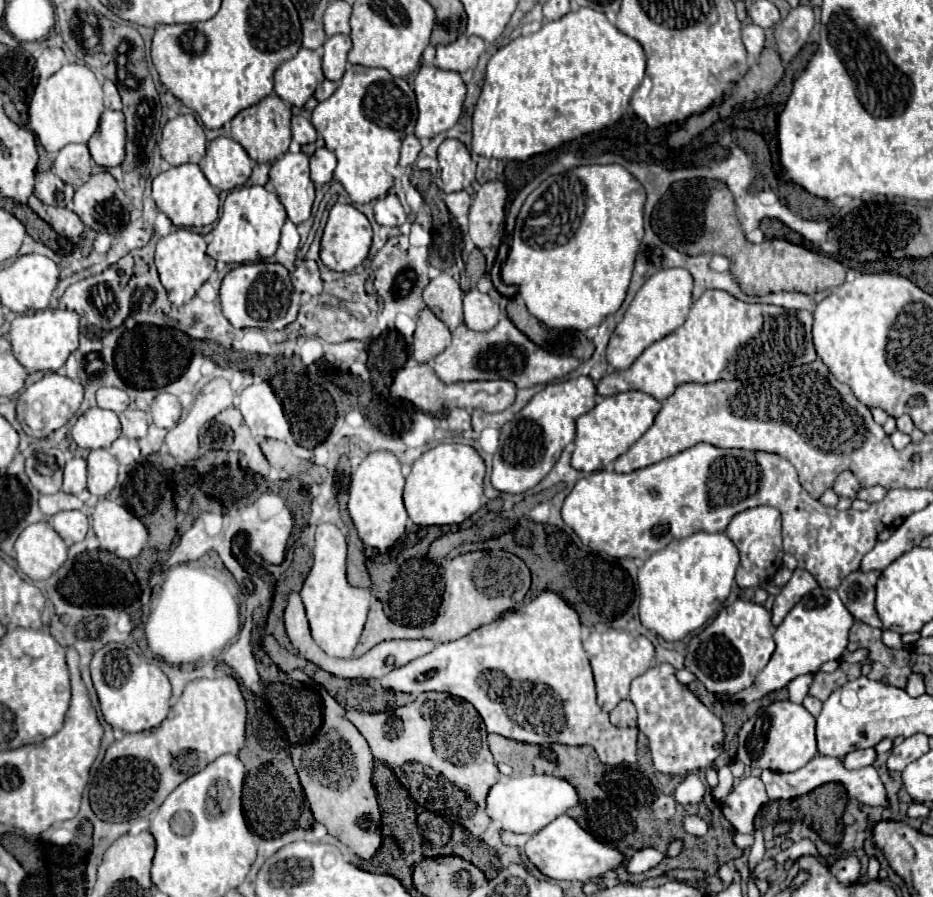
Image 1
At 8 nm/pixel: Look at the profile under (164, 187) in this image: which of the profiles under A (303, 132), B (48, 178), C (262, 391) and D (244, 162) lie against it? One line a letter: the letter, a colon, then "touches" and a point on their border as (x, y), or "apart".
A: apart
B: apart
C: apart
D: touches (208, 180)

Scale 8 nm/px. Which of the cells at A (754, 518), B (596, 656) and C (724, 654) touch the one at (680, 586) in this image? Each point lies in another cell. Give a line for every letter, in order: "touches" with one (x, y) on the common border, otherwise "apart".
A: touches (738, 553)
B: touches (659, 634)
C: touches (710, 620)

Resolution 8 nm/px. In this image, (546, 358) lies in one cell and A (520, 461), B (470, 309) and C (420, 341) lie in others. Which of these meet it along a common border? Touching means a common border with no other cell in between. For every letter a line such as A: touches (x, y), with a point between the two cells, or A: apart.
A: touches (556, 380)
B: touches (482, 330)
C: touches (444, 348)

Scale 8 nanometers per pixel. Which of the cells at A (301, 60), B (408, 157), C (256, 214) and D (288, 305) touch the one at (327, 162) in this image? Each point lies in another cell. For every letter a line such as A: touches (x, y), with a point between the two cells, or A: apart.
A: apart
B: apart
C: apart
D: apart

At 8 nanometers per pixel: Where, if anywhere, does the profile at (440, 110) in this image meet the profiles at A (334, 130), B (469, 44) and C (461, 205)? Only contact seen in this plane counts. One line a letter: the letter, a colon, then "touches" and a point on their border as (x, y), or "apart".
A: touches (415, 97)
B: touches (446, 69)
C: apart

